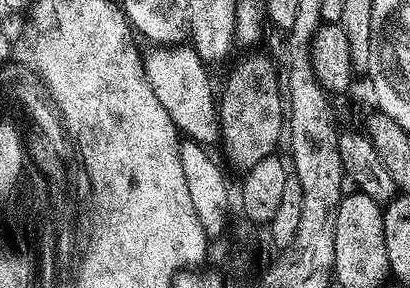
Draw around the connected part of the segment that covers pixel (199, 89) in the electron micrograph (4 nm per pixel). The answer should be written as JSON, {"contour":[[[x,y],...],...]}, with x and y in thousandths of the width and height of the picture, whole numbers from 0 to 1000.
{"contour":[[[380,170],[373,174],[380,177],[373,191],[349,194],[351,247],[361,260],[366,309],[376,309],[376,337],[395,351],[395,378],[415,392],[441,472],[495,503],[534,500],[537,389],[529,333],[517,333],[517,288],[507,278],[510,236],[478,194],[476,174],[439,174],[449,170]]]}

